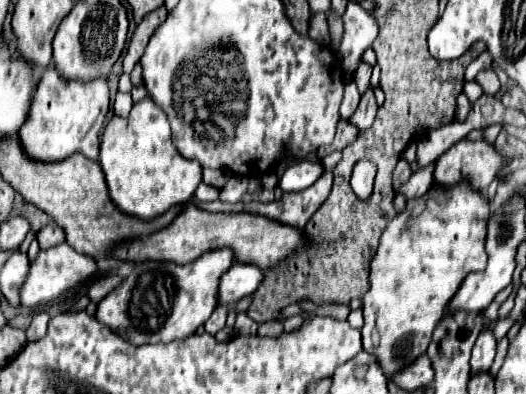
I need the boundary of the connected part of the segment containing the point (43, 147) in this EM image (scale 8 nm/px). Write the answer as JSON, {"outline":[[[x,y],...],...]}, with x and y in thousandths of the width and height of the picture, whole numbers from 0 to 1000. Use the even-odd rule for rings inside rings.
{"outline":[[[93,162],[70,213],[59,254],[59,284],[36,330],[44,381],[82,411],[120,406],[143,386],[162,391],[173,406],[188,401],[188,335],[207,279],[207,213],[203,193],[177,198],[169,208],[120,198],[101,162]]]}

